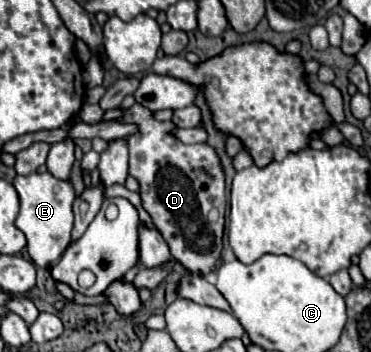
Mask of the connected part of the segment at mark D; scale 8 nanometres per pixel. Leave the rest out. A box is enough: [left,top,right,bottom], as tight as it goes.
[125,104,225,276]

